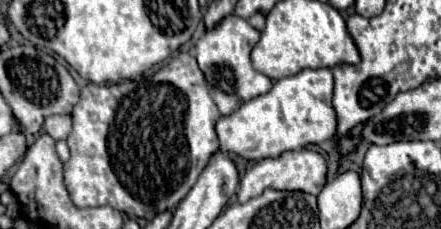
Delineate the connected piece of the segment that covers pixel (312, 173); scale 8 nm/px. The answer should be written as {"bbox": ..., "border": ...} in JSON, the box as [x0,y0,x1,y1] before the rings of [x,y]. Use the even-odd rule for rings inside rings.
{"bbox":[236,150,326,204],"border":[[[298,150],[298,152],[284,152],[276,158],[258,160],[240,180],[240,192],[236,192],[236,202],[244,204],[250,198],[260,196],[266,188],[272,190],[302,190],[308,194],[318,194],[326,184],[326,160],[314,150]]]}

